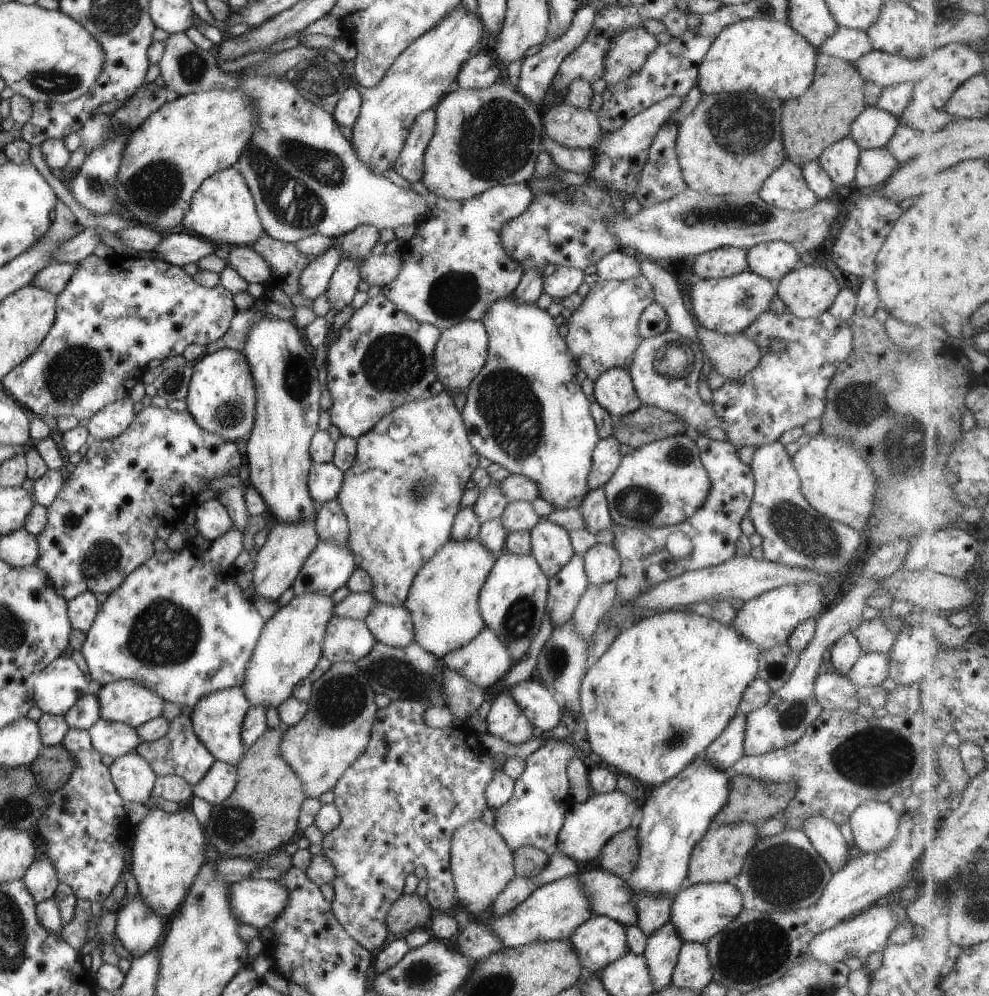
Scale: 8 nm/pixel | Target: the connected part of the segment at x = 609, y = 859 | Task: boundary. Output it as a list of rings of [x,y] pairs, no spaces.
[[[630,826],[615,834],[602,848],[602,854],[599,856],[600,868],[616,874],[625,881],[636,868],[638,856],[640,856],[638,828]]]

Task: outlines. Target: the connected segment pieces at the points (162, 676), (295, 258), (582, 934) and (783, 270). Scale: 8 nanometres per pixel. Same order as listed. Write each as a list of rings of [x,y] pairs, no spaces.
[[[232,527],[226,534],[213,540],[206,550],[198,548],[193,543],[185,543],[184,548],[180,552],[175,552],[170,549],[163,552],[154,552],[148,560],[144,561],[144,564],[140,564],[136,570],[133,570],[124,579],[124,582],[108,595],[106,602],[99,606],[94,624],[92,624],[90,630],[86,633],[86,640],[84,640],[81,652],[88,664],[91,677],[101,685],[108,684],[112,681],[130,679],[132,682],[138,682],[138,684],[154,690],[160,698],[168,700],[168,702],[174,702],[179,707],[196,707],[196,702],[202,696],[208,696],[208,694],[212,694],[216,690],[242,687],[246,670],[248,670],[248,662],[252,658],[252,652],[256,648],[258,638],[267,621],[253,606],[253,599],[247,600],[244,598],[242,590],[236,586],[235,577],[238,571],[234,568],[234,560],[238,558],[240,552],[244,549],[242,536],[244,534],[238,528]]]
[[[262,234],[254,244],[248,245],[248,248],[262,256],[272,272],[280,272],[280,288],[289,297],[298,293],[300,274],[308,266],[311,258],[300,252],[293,244],[274,240],[266,234]]]
[[[593,914],[588,922],[584,922],[582,926],[576,928],[570,942],[577,951],[582,969],[590,973],[599,974],[607,964],[622,958],[629,952],[626,942],[626,926],[606,915]]]
[[[782,241],[757,244],[746,254],[749,270],[776,284],[800,264],[797,248]]]

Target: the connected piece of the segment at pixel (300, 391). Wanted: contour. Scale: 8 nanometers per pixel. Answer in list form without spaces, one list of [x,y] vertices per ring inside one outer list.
[[[266,313],[262,320],[250,325],[246,346],[242,351],[246,362],[253,372],[254,390],[256,390],[256,414],[254,428],[247,438],[246,456],[249,464],[249,481],[264,498],[267,510],[277,522],[304,522],[316,518],[318,505],[310,496],[308,477],[313,460],[310,456],[312,437],[318,430],[321,388],[318,382],[318,368],[314,364],[315,351],[305,340],[293,319],[280,320]]]

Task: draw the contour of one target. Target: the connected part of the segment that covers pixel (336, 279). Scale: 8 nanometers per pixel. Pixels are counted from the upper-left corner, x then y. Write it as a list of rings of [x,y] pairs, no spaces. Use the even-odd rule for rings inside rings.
[[[343,257],[338,264],[336,272],[332,275],[328,288],[324,292],[332,309],[341,311],[352,302],[354,294],[357,292],[358,282],[362,280],[360,264],[361,261],[348,257]]]

